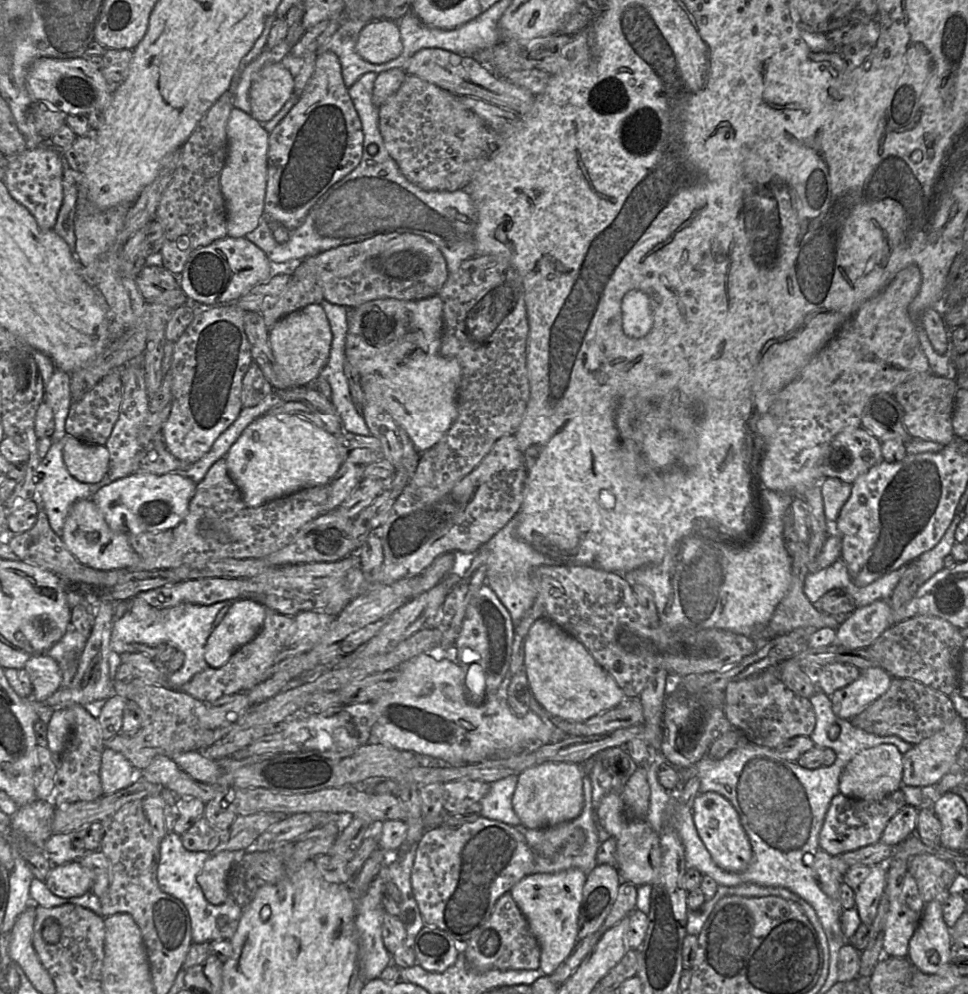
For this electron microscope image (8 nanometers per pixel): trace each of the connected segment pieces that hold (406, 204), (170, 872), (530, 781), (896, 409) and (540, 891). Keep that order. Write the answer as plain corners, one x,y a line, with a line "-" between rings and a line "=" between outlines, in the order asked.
368,72
348,88
349,96
361,120
364,134
363,154
358,166
318,199
304,222
298,228
290,230
290,239
287,242
278,243
275,241
265,218
260,220
255,230
245,235
245,238
258,246
270,261
302,260
341,245
361,242
375,235
391,232
414,233
434,243
443,254
449,273
457,271
463,261
476,256
474,231
478,221
478,211
466,190
424,190
403,175
388,153
379,130
380,107
373,103
373,88
377,75
377,73
=
174,831
166,833
160,843
159,862
157,867
157,881
160,889
170,894
186,906
191,919
192,943
211,942
231,939
237,930
242,908
229,894
226,900
219,905
210,904
197,882
197,875
202,870
205,861
214,852
195,852
184,848
181,837
=
545,762
523,770
512,797
512,806
521,824
529,829
542,829
578,817
584,805
585,775
583,764
571,762
=
880,393
869,398
862,415
861,427
880,441
901,439
903,443
913,437
904,425
904,410
892,394
=
569,868
556,873
529,874
509,890
540,946
540,969
545,975
555,972
578,941
579,908
585,880
583,871

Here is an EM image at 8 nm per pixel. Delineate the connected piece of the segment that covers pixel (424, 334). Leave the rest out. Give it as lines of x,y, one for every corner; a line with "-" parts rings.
439,295
415,301
377,299
347,310
346,359
358,372
365,395
372,397
400,425
421,453
434,447
458,416
462,371
453,357
441,354
443,300

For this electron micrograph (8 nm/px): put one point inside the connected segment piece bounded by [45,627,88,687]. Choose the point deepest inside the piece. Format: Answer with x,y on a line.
66,652

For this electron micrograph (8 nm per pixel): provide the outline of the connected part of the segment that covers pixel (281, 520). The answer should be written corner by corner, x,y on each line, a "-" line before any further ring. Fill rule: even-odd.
225,457
221,458
196,484
186,516
172,529
171,543
158,556
148,559
140,557
139,564
132,569
111,569
103,572
174,569
183,564
205,564
224,558
263,559
287,546
302,526
323,514
329,488
330,483
305,488
259,507
249,507
229,476

